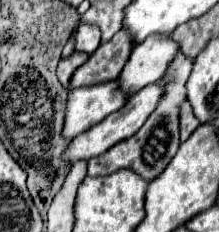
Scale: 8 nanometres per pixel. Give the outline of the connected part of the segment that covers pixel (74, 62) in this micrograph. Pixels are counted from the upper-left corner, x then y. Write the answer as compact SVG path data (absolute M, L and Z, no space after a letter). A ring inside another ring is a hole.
M72 52L68 58L60 58L60 64L58 64L58 80L64 84L64 88L68 88L68 80L72 76L72 72L84 64L88 60L86 52Z

